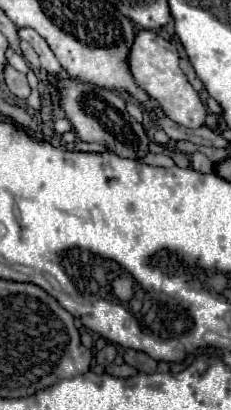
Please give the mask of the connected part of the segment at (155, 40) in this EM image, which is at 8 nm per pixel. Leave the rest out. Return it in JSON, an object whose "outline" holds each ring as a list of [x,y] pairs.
{"outline":[[[146,29],[136,33],[128,53],[128,67],[136,85],[160,107],[160,111],[184,127],[200,127],[204,125],[206,107],[200,101],[198,91],[192,89],[186,75],[178,67],[179,60],[178,51],[171,42],[164,41],[160,35]]]}

